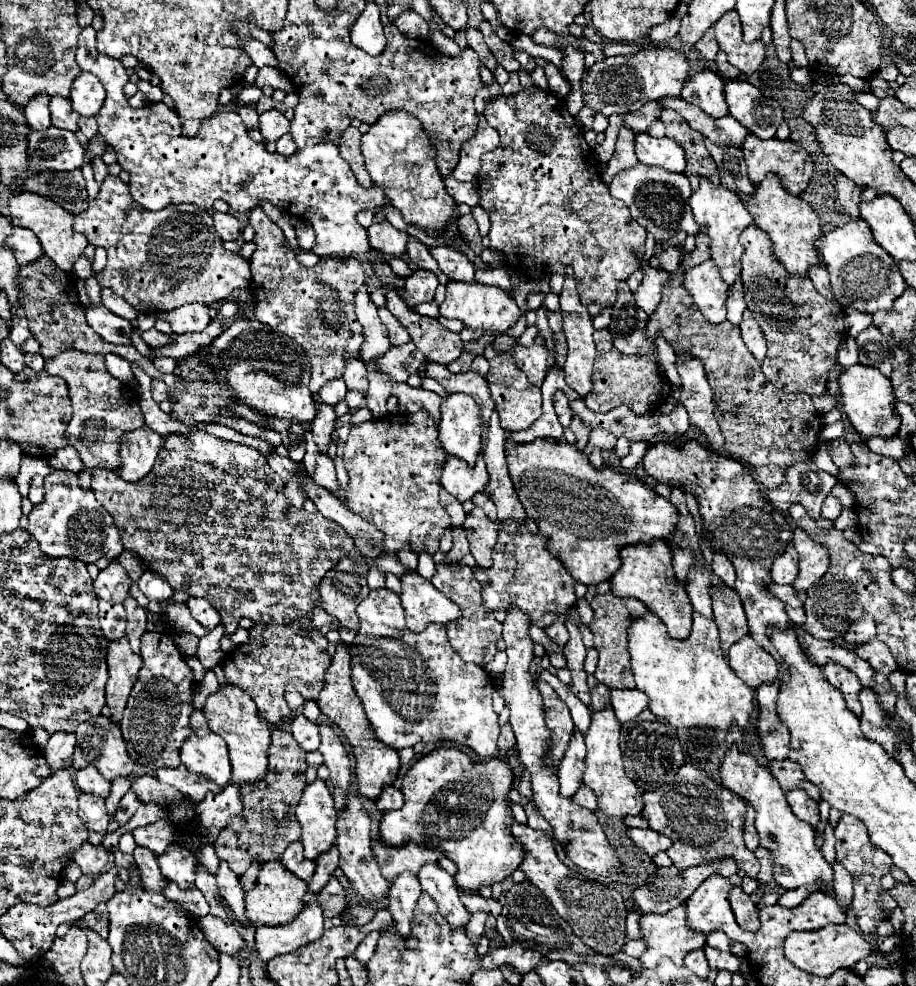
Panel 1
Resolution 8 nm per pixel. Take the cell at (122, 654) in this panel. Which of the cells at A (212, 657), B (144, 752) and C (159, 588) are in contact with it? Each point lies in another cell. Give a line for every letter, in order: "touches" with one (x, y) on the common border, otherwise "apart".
A: apart
B: touches (132, 687)
C: apart

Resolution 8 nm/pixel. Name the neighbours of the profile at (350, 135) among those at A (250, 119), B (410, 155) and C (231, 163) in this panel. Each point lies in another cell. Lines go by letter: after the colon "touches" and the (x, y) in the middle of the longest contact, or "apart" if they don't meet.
A: apart
B: touches (364, 162)
C: touches (352, 170)

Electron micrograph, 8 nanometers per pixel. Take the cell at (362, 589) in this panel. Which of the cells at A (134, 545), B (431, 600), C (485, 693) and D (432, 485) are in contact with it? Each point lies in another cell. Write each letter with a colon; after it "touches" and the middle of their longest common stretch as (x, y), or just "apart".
A: touches (333, 567)
B: apart
C: touches (356, 612)
D: apart

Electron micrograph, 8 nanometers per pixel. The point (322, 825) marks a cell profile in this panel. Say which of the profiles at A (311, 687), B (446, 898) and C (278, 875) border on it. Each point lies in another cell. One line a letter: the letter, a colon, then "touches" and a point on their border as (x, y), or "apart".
A: apart
B: apart
C: apart

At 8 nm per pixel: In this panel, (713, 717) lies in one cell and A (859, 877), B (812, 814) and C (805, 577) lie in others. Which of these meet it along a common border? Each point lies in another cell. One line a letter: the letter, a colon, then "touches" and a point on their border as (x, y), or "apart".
A: apart
B: apart
C: apart

